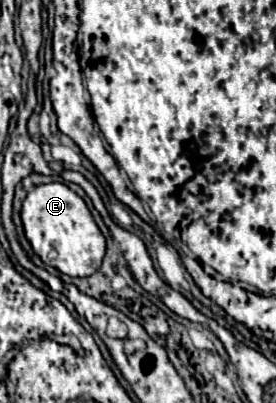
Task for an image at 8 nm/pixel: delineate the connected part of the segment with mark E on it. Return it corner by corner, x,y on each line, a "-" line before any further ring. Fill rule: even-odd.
65,183
35,187
23,201
21,219
27,241
45,265
51,265
69,277
89,277
99,271
105,257
105,237
93,221
85,201

